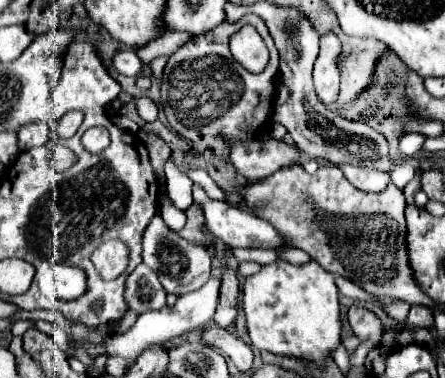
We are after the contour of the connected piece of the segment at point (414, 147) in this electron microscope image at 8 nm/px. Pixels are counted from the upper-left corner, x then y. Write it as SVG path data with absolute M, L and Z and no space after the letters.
M407 134L407 136L403 136L401 142L399 142L399 150L401 150L405 156L413 156L413 154L417 154L417 152L423 148L425 140L427 140L427 136L423 136L423 134Z

